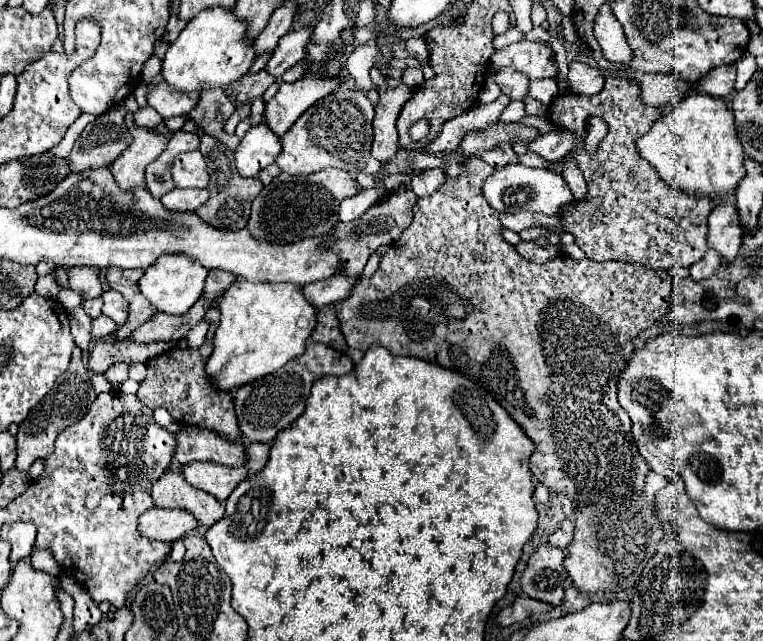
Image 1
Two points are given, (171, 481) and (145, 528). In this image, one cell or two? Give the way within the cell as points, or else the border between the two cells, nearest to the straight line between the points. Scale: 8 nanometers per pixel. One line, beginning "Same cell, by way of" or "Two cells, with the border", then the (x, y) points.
Two cells, with the border (155, 505), (163, 509), (188, 510), (188, 512), (191, 512), (199, 520), (199, 529)

